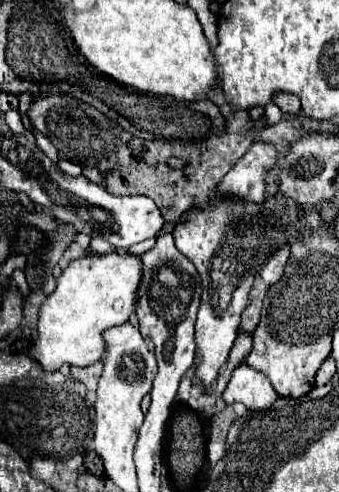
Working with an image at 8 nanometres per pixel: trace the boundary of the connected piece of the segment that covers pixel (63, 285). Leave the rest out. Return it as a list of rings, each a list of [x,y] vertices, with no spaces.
[[[111,252],[111,254],[85,254],[73,260],[59,276],[53,294],[47,296],[45,304],[39,310],[37,340],[33,344],[33,358],[41,362],[45,370],[59,370],[63,364],[91,366],[105,354],[107,342],[103,342],[103,332],[113,326],[121,326],[131,320],[135,314],[135,294],[139,292],[139,278],[143,278],[141,256],[129,252]]]

